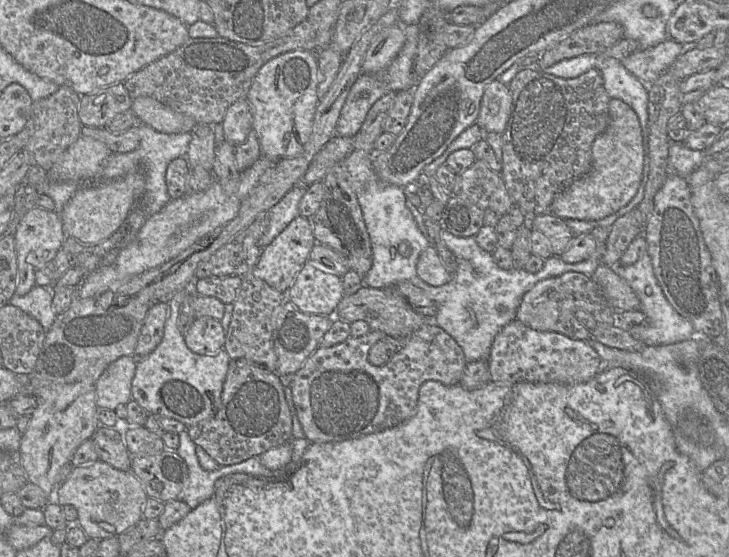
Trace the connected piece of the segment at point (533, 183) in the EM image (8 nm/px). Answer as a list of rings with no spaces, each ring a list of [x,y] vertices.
[[[535,66],[529,67],[520,70],[508,87],[512,95],[512,106],[506,129],[501,134],[501,175],[512,204],[519,206],[527,216],[536,216],[549,212],[556,196],[591,170],[592,144],[609,123],[611,98],[596,68],[575,78],[561,78]]]

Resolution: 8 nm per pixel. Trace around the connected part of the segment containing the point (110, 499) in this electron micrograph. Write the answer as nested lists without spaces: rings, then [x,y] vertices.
[[[102,460],[74,467],[65,483],[54,492],[54,501],[60,506],[72,505],[78,512],[78,527],[81,527],[89,539],[103,540],[117,537],[143,517],[143,507],[148,496],[141,481],[131,470],[118,470]]]

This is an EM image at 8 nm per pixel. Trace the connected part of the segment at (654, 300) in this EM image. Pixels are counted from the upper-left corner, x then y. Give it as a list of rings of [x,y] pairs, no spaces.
[[[648,252],[632,265],[623,266],[618,261],[612,269],[635,292],[640,300],[640,311],[646,316],[643,323],[627,329],[634,339],[642,342],[647,347],[651,347],[675,344],[690,340],[696,335],[691,322],[681,316],[665,297],[654,274],[652,260]]]

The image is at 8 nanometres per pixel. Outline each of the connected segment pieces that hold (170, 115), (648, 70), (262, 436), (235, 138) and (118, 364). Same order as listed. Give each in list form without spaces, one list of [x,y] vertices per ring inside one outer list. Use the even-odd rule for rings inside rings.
[[[152,97],[134,98],[131,110],[141,124],[166,134],[192,132],[198,125],[193,118],[174,111]]]
[[[671,38],[654,47],[636,50],[621,59],[626,69],[642,80],[645,84],[652,84],[684,51],[695,47],[695,43],[683,45]]]
[[[231,359],[220,408],[211,418],[187,427],[191,440],[201,446],[219,467],[259,457],[269,449],[291,442],[292,417],[283,388],[276,372],[247,359]]]
[[[246,98],[235,101],[226,111],[221,127],[225,141],[237,146],[252,130],[253,114]]]
[[[122,356],[112,362],[95,384],[99,409],[115,410],[132,399],[132,382],[137,362],[132,356]]]

